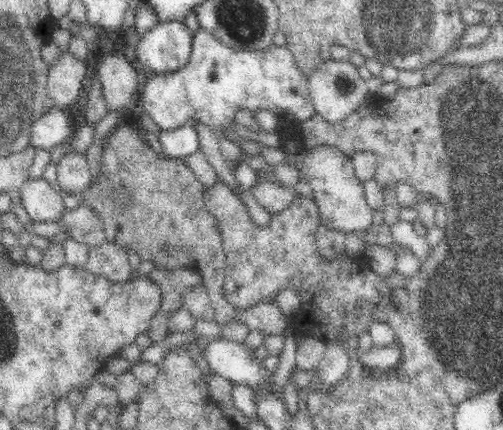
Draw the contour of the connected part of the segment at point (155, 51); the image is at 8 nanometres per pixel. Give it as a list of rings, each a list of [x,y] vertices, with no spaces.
[[[184,20],[158,22],[156,27],[140,38],[135,52],[143,69],[167,74],[188,65],[192,41],[193,33]]]

